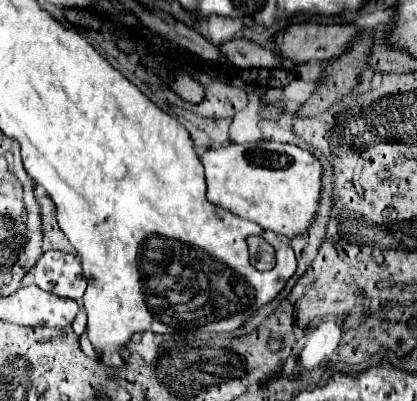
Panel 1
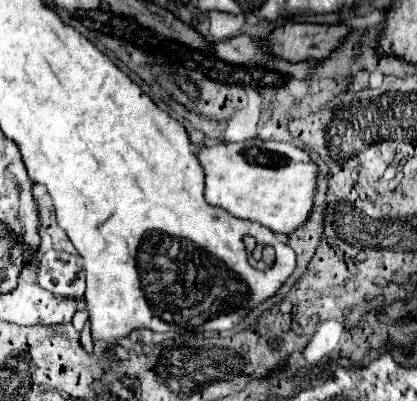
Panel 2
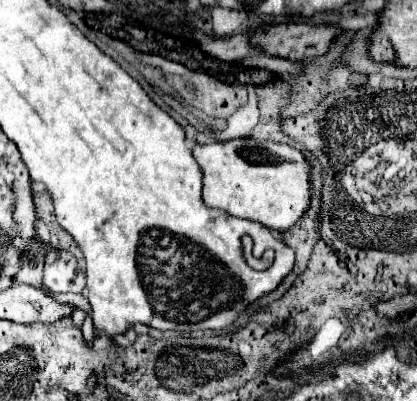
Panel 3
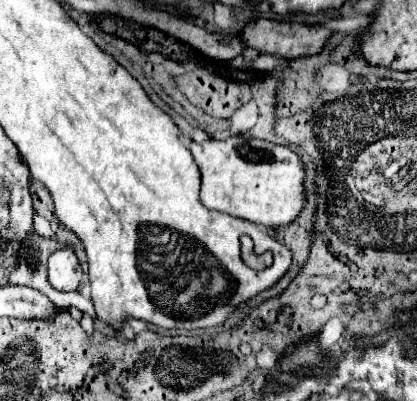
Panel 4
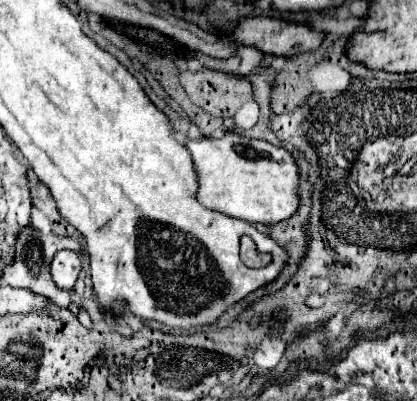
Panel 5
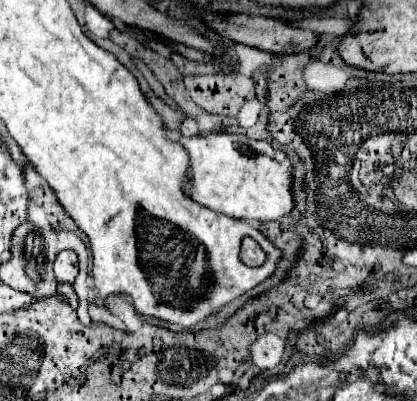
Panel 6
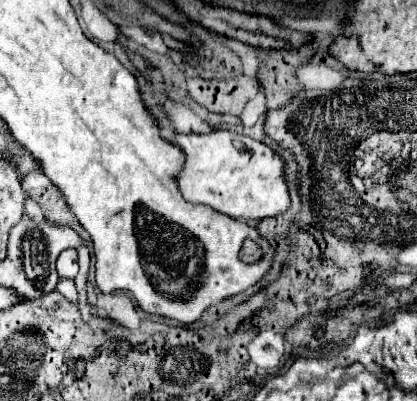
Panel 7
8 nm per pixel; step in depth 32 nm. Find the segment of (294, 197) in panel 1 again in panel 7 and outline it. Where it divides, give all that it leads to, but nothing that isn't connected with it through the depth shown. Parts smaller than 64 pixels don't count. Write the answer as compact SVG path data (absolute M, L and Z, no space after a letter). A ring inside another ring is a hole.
M210 130L206 134L174 134L170 138L170 144L178 146L186 156L184 168L178 172L180 194L184 196L184 200L190 200L194 204L208 204L210 208L230 218L242 220L262 220L286 212L290 196L286 188L286 176L282 174L282 160L262 142L256 142L230 130Z

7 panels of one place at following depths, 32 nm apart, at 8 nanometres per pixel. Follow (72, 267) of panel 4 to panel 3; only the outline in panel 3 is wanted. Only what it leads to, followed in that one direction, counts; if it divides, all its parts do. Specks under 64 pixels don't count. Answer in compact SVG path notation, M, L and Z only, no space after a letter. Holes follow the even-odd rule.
M52 250L44 266L44 286L52 292L82 292L86 276L70 252Z

